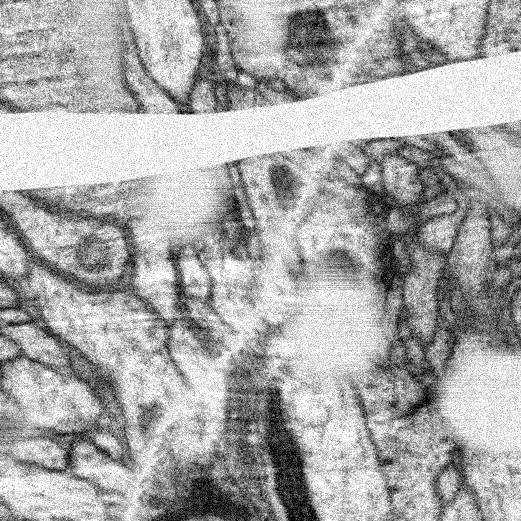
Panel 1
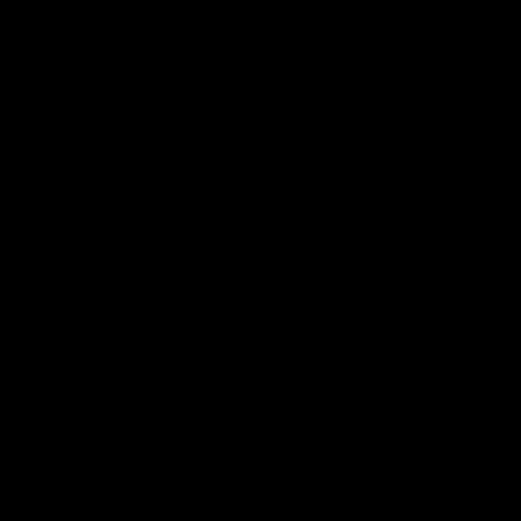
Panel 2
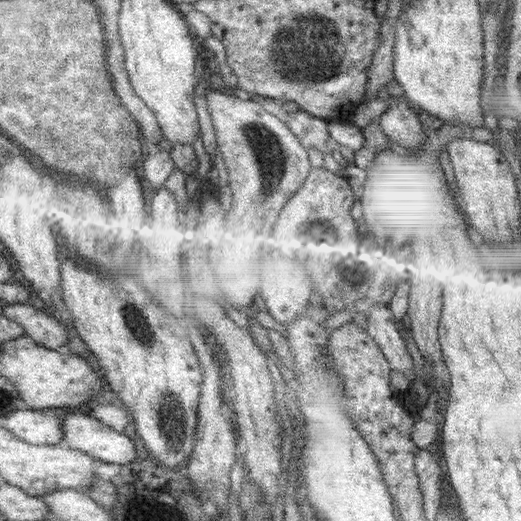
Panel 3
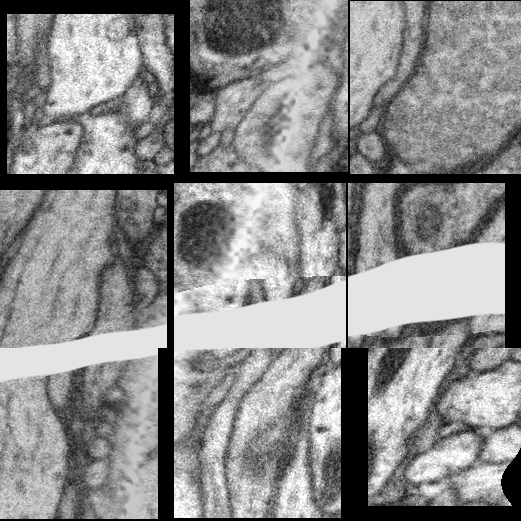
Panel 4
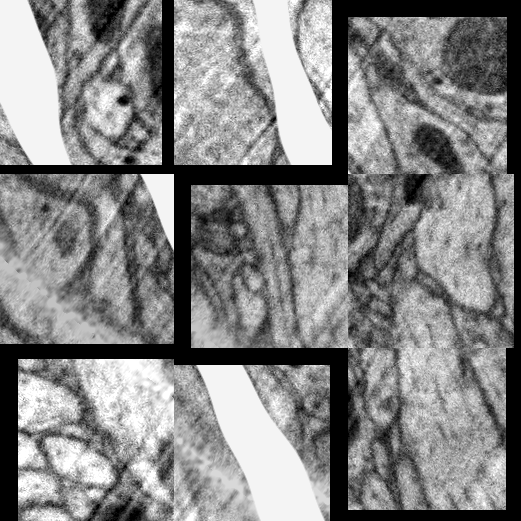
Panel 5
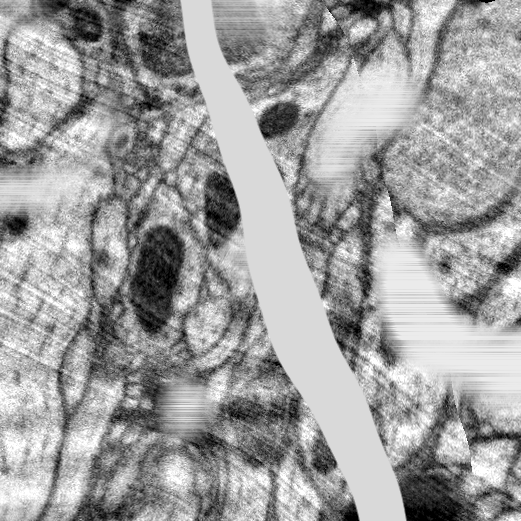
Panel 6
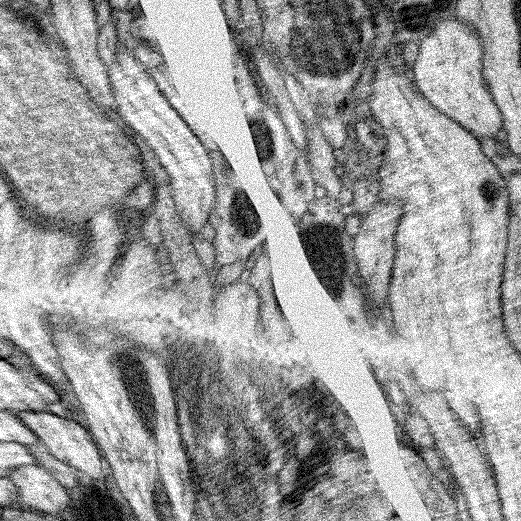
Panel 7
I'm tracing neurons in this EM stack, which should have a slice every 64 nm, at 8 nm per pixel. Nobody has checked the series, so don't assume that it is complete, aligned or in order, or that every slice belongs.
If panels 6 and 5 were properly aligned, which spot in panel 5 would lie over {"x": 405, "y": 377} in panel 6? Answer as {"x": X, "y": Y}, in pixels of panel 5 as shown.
{"x": 139, "y": 421}

